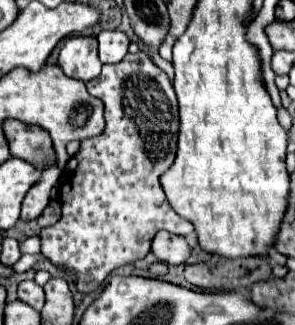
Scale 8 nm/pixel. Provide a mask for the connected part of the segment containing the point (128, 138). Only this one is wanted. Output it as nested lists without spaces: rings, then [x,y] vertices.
[[[140,50],[138,54],[126,54],[118,64],[104,64],[102,74],[86,86],[88,92],[100,98],[106,106],[106,128],[100,136],[82,140],[80,152],[66,164],[60,186],[62,218],[54,226],[42,228],[40,238],[32,236],[20,242],[20,254],[42,252],[42,256],[56,268],[72,270],[76,274],[76,290],[80,294],[94,292],[112,270],[142,260],[150,252],[150,242],[158,230],[168,230],[180,236],[188,236],[192,232],[190,222],[174,214],[160,186],[160,174],[174,162],[178,142],[178,102],[172,82],[148,58],[148,54]]]

